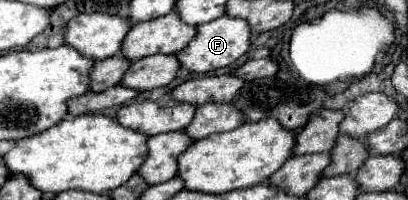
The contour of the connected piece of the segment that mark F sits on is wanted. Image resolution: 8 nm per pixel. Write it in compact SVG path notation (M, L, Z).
M221 16L213 22L201 24L197 28L197 36L187 44L187 48L183 48L177 58L181 62L183 68L187 68L189 72L197 72L197 74L207 74L213 72L217 68L225 68L237 62L239 56L247 54L251 48L251 40L253 40L253 30L251 26L243 20L243 18L231 18L231 16Z

